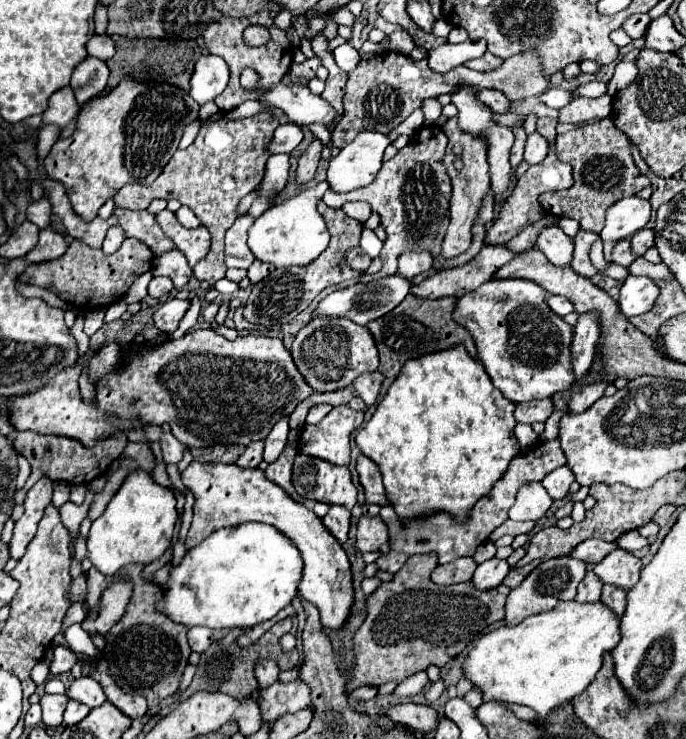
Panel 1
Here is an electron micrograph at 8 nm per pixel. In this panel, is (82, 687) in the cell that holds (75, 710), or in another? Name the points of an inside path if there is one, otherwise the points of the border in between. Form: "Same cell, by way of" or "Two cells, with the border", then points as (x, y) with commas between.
Two cells, with the border (68, 699), (78, 700), (83, 704), (87, 704), (87, 706), (89, 706), (89, 708), (92, 709)

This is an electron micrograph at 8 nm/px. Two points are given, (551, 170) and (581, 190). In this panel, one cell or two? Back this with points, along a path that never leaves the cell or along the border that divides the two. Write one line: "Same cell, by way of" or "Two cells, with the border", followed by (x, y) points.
Two cells, with the border (547, 213), (541, 206), (540, 197), (545, 192), (566, 190), (574, 184), (572, 167), (570, 167), (570, 164), (561, 162), (557, 158), (554, 146)

